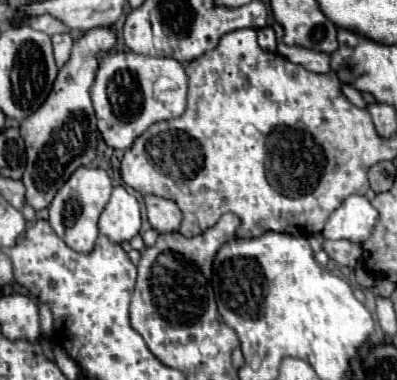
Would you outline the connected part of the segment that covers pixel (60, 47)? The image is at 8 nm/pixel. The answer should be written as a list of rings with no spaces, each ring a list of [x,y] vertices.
[[[63,33],[63,35],[53,35],[53,51],[55,51],[55,61],[57,61],[57,67],[63,67],[65,61],[69,59],[69,53],[71,53],[71,47],[73,47],[73,39],[71,35]]]

